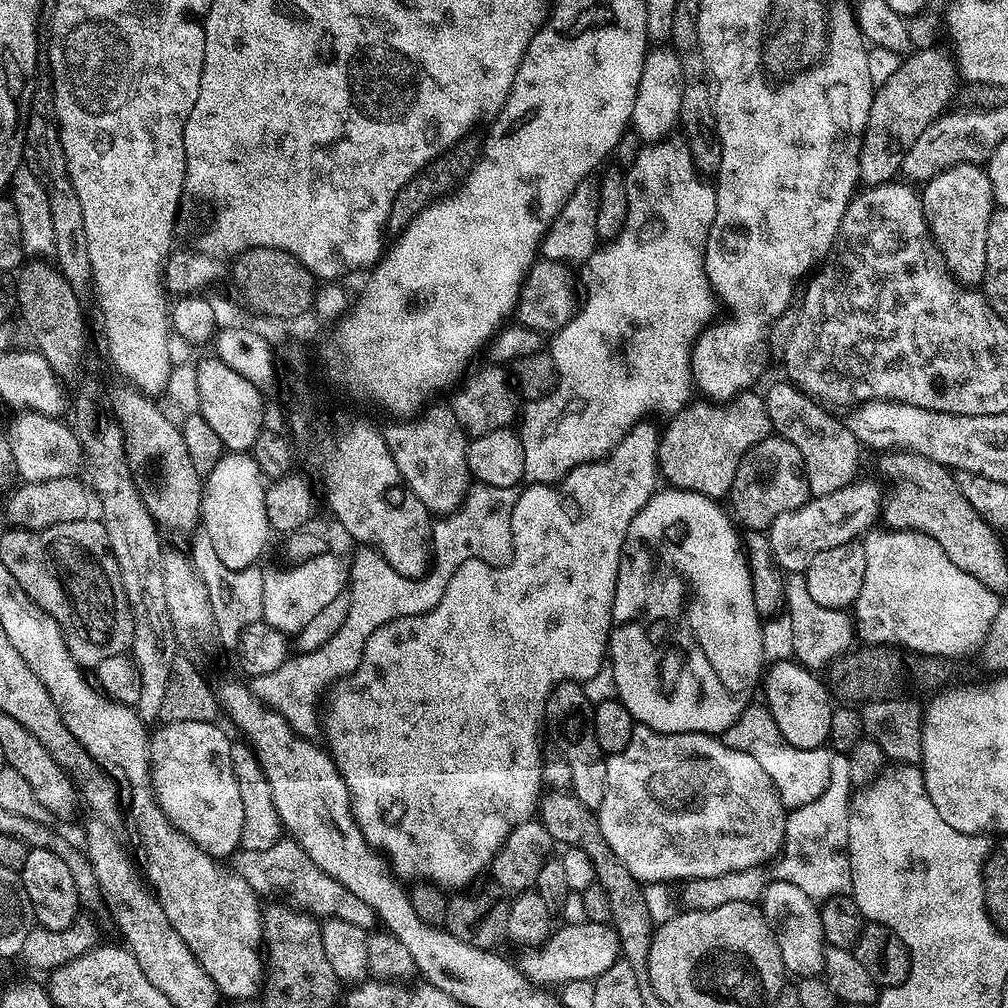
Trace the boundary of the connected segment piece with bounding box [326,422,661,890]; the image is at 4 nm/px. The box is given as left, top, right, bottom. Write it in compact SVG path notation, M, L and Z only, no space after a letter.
M641 422L635 424L628 433L624 435L624 441L616 447L611 454L602 460L592 460L588 464L579 464L577 468L572 468L563 478L555 484L528 484L525 492L510 504L512 510L512 561L504 565L502 568L493 568L491 564L482 562L481 560L471 560L470 562L462 562L462 566L458 566L458 570L454 570L454 574L450 578L450 582L446 586L446 590L442 594L442 598L438 602L438 606L434 606L428 612L424 612L420 616L407 616L404 619L392 621L386 627L380 628L370 636L366 642L366 650L362 654L362 663L356 667L356 671L343 681L335 689L336 697L332 700L332 713L326 716L326 740L328 736L328 744L326 743L326 751L331 756L332 761L336 764L336 769L342 774L342 778L346 782L346 790L352 799L352 813L358 822L358 826L362 830L368 844L372 844L375 848L387 857L392 865L392 870L396 876L405 878L405 876L416 876L412 878L423 878L425 881L438 884L445 890L458 890L467 887L472 879L479 874L480 871L487 869L491 865L492 859L496 857L496 851L506 842L506 838L512 833L513 829L518 827L522 822L533 819L538 812L539 798L542 794L542 766L540 765L540 750L542 747L542 739L540 740L540 732L542 736L542 725L544 724L544 711L546 710L546 702L550 698L550 694L560 684L569 682L585 682L584 680L592 680L600 672L600 667L605 667L606 657L608 655L608 636L612 633L612 603L614 602L614 590L618 582L618 566L620 565L620 555L622 554L622 546L626 538L626 530L630 530L630 522L634 522L634 514L638 514L638 510L642 510L642 506L646 506L646 502L657 491L658 485L658 457L660 455L660 438L661 433L656 432L656 428L649 422Z

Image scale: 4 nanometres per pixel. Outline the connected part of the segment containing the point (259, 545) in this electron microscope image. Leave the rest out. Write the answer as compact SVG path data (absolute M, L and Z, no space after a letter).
M225 453L214 470L204 478L200 503L202 529L208 533L218 559L230 570L241 571L257 565L272 531L266 518L263 477L249 453Z

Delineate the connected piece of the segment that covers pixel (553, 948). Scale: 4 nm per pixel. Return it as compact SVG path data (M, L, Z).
M564 924L557 927L552 935L535 950L528 950L518 963L519 971L525 980L536 986L563 986L574 979L596 981L616 960L621 959L620 943L616 931L607 925Z

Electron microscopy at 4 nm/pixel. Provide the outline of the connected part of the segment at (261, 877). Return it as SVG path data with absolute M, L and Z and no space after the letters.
M282 838L272 848L249 855L246 860L248 861L245 862L244 868L242 867L242 875L249 886L256 891L257 897L272 896L268 898L287 902L292 907L317 918L337 916L346 922L354 922L354 926L362 926L365 930L373 927L374 913L370 906L321 872L295 840Z

